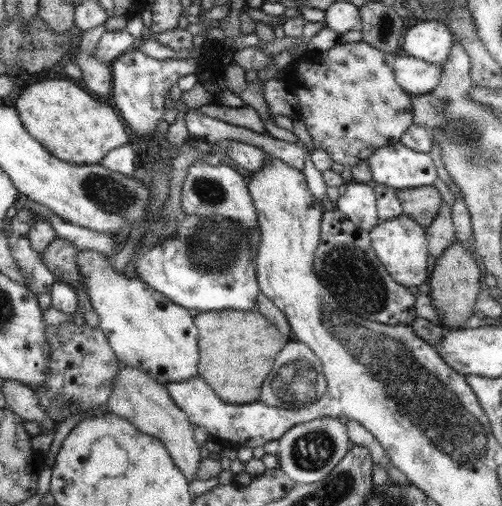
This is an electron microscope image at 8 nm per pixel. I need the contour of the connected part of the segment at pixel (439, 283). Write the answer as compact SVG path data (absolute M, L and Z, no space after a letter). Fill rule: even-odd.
M454 242L433 263L431 280L426 282L425 290L429 295L430 305L438 315L439 325L446 330L464 328L464 322L474 313L474 299L480 289L480 269L474 263L475 259L469 247Z

